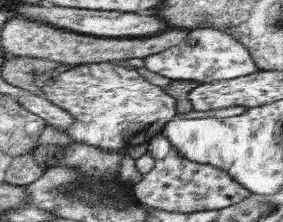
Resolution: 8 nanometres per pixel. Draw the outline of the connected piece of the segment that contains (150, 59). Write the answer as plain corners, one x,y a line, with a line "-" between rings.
213,28
187,30
188,38
194,43
179,43
162,51
144,57
143,67
170,80
189,80
207,83
217,80
235,80
259,71
247,47
235,36

